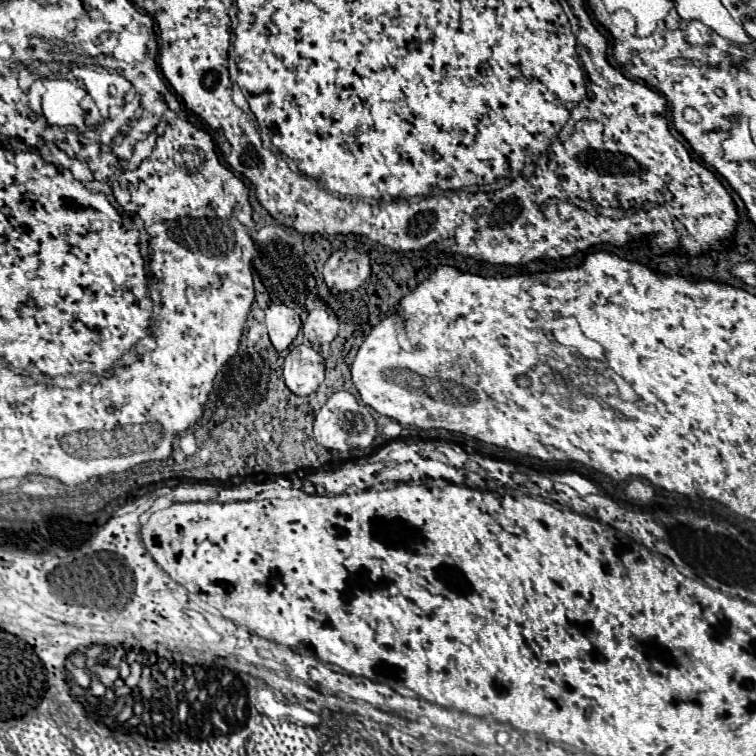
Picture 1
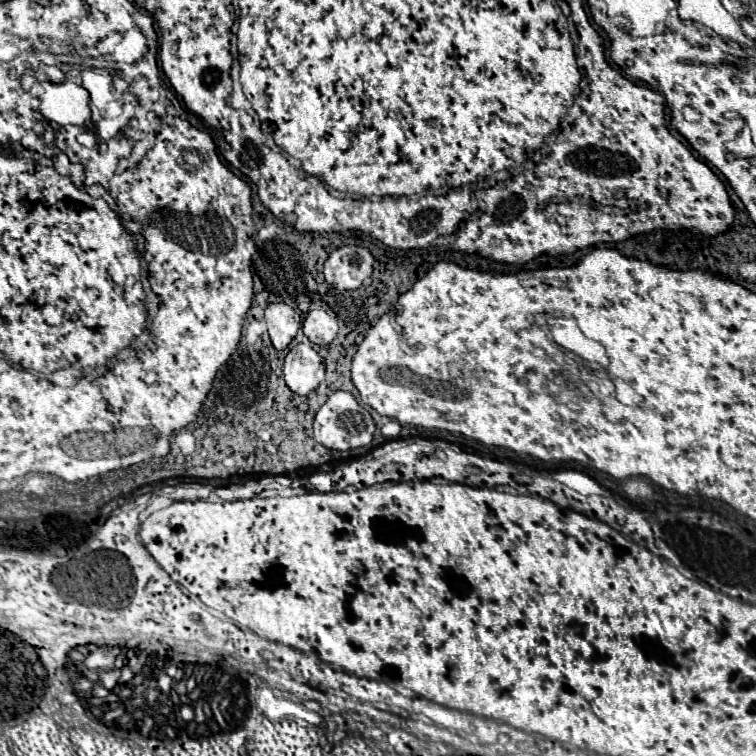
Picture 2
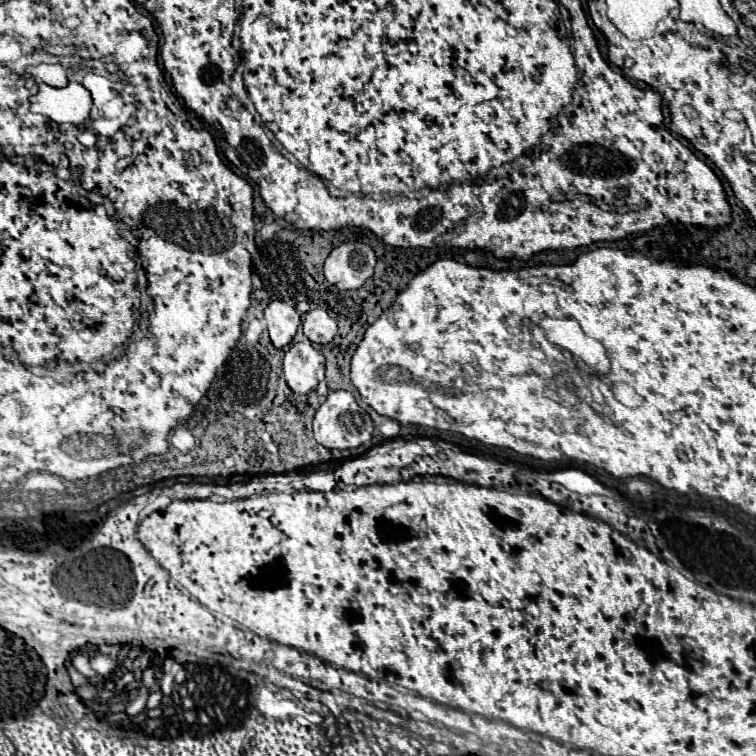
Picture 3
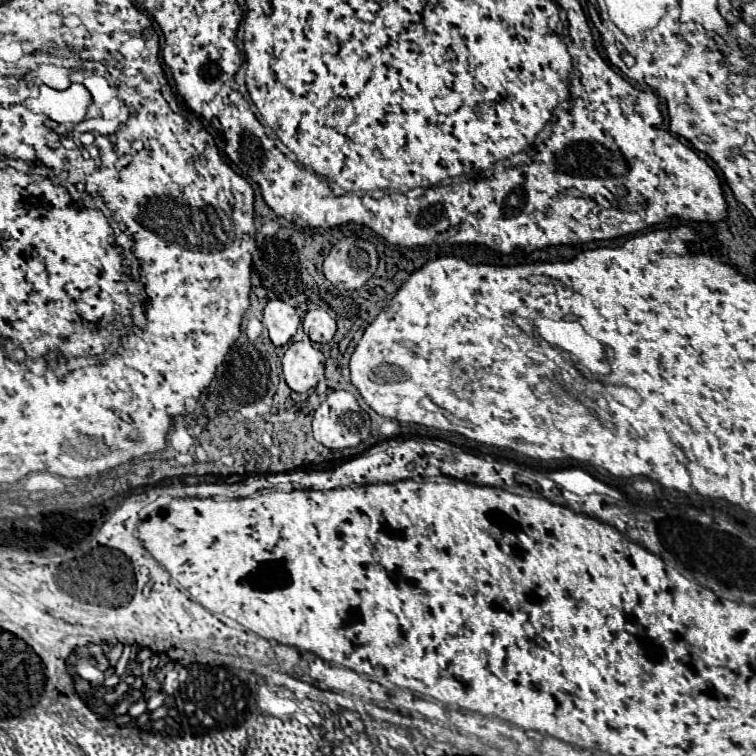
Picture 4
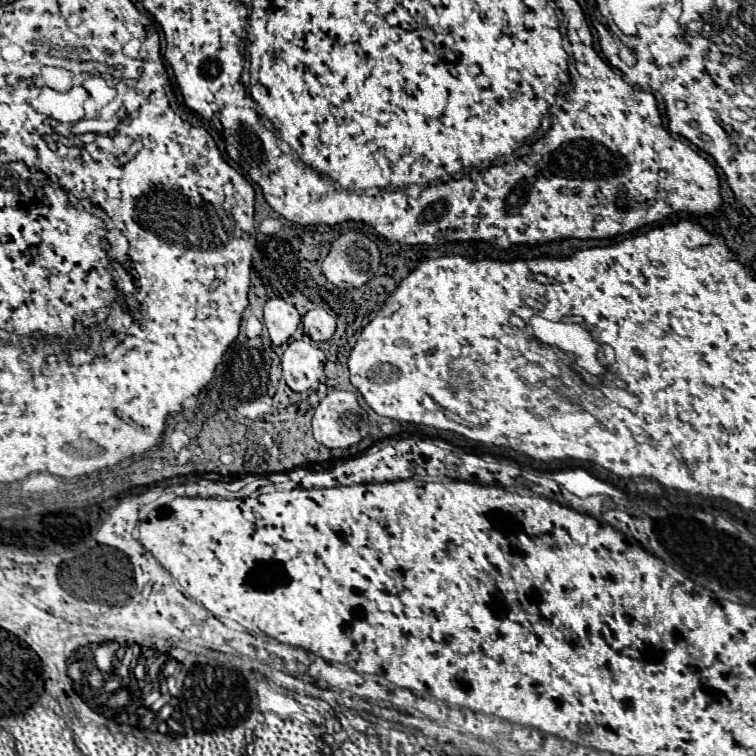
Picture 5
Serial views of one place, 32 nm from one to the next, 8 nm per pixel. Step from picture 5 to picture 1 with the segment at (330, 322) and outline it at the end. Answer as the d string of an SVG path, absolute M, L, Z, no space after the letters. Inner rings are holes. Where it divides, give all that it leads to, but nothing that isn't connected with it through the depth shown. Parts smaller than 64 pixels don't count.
M316 308L316 310L308 312L308 318L306 318L302 330L304 330L304 336L314 346L322 346L336 338L338 318L330 308Z

